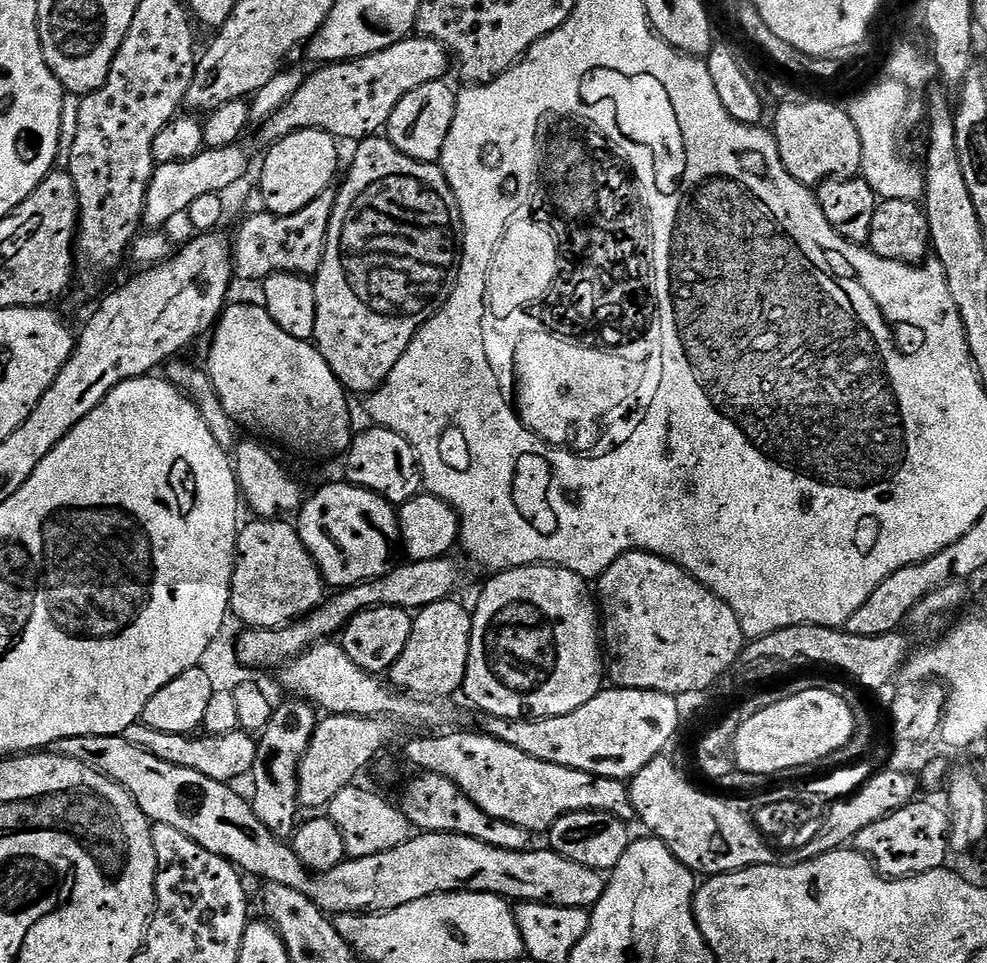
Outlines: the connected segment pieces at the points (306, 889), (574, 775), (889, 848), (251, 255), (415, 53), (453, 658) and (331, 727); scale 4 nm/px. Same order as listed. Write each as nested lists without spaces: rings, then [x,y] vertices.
[[[82,734],[74,738],[59,740],[54,745],[54,752],[57,756],[65,756],[74,762],[82,762],[82,766],[90,766],[90,770],[110,778],[115,784],[125,788],[142,810],[142,814],[146,814],[152,824],[165,824],[174,826],[174,830],[182,830],[182,834],[186,834],[186,838],[198,842],[198,846],[210,850],[210,854],[218,854],[222,858],[226,858],[236,865],[241,873],[247,874],[249,877],[251,877],[250,875],[261,876],[261,881],[281,883],[282,886],[298,890],[327,914],[336,916],[383,914],[393,912],[396,908],[407,904],[419,904],[422,898],[442,896],[445,892],[485,892],[502,896],[509,902],[591,909],[602,898],[606,887],[605,877],[601,873],[582,866],[570,858],[560,856],[554,851],[498,850],[498,846],[478,842],[478,838],[466,838],[462,834],[442,834],[441,832],[420,832],[385,852],[363,856],[358,860],[348,858],[343,864],[332,868],[329,872],[313,874],[298,858],[291,843],[275,836],[256,817],[251,803],[245,797],[243,800],[235,792],[235,787],[222,782],[214,782],[214,778],[206,778],[206,774],[198,774],[198,770],[186,770],[182,766],[162,762],[162,758],[154,758],[154,754],[150,754],[145,748],[134,746],[134,742],[130,742],[125,736]]]
[[[480,730],[447,732],[414,737],[405,746],[404,756],[421,773],[433,772],[450,778],[490,818],[522,826],[533,834],[547,833],[558,818],[571,812],[608,812],[625,822],[633,819],[632,799],[625,781],[530,758],[518,746],[510,746]]]
[[[913,802],[907,804],[902,810],[890,814],[878,822],[874,822],[870,826],[866,826],[866,830],[862,830],[856,836],[854,841],[856,851],[861,852],[873,864],[881,876],[886,876],[893,880],[902,880],[906,876],[926,874],[935,868],[945,867],[947,860],[944,859],[950,856],[948,846],[948,825],[950,823],[950,817],[941,805],[939,808],[936,804],[920,803]]]
[[[335,187],[322,190],[310,206],[302,206],[289,216],[279,216],[270,211],[245,215],[240,230],[234,234],[234,272],[244,280],[262,282],[276,272],[293,272],[299,276],[315,277],[326,254],[330,218],[336,205]]]
[[[413,34],[394,42],[394,46],[386,46],[386,50],[378,50],[378,54],[317,67],[317,72],[309,71],[302,86],[261,123],[264,125],[260,128],[260,140],[264,146],[271,146],[298,130],[311,128],[335,136],[340,142],[375,137],[379,133],[376,131],[387,125],[390,114],[394,114],[394,106],[398,106],[410,90],[418,90],[418,86],[426,86],[426,82],[449,75],[448,60],[450,64],[450,53],[444,45]]]
[[[449,598],[415,613],[410,642],[390,670],[391,687],[417,698],[452,698],[464,686],[472,645],[472,612]]]
[[[325,715],[317,723],[310,746],[300,763],[298,794],[305,809],[327,809],[328,804],[387,744],[396,740],[397,721],[382,716],[334,716]]]

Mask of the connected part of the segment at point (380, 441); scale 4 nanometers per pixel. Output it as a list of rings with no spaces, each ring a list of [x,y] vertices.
[[[368,426],[364,433],[353,439],[352,445],[346,453],[348,465],[344,472],[347,483],[357,484],[371,492],[377,492],[380,496],[399,506],[410,498],[421,495],[424,475],[420,473],[420,459],[416,457],[414,446],[402,434],[398,434],[392,428]]]

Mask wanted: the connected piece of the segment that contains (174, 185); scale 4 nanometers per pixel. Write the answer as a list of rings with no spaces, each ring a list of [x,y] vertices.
[[[231,144],[225,148],[205,147],[194,158],[178,162],[157,164],[150,180],[144,207],[143,227],[148,230],[164,230],[175,216],[183,217],[188,208],[202,194],[224,194],[248,172],[248,152],[240,144]]]

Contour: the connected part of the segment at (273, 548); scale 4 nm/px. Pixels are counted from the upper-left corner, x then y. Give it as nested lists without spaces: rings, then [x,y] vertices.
[[[256,518],[253,521],[253,524],[245,523],[236,537],[236,569],[232,575],[232,603],[230,605],[230,612],[233,617],[237,616],[244,623],[244,626],[248,628],[282,628],[286,624],[291,624],[293,620],[301,620],[302,617],[308,616],[315,608],[319,608],[324,603],[326,599],[324,575],[321,574],[314,562],[310,550],[302,542],[295,523],[287,524],[287,519],[284,518]]]

